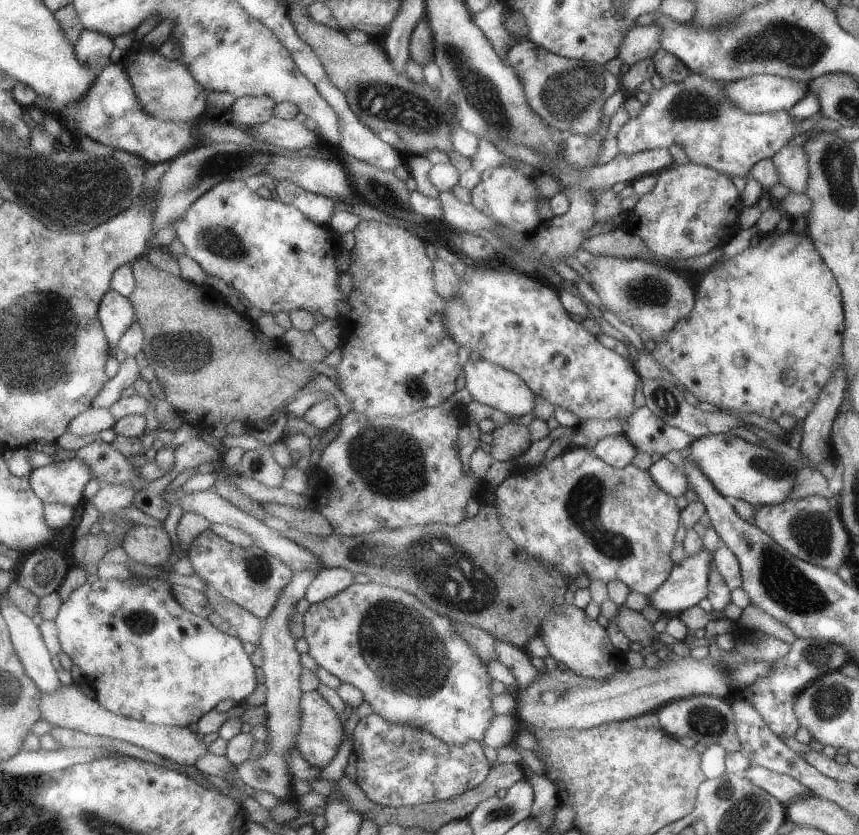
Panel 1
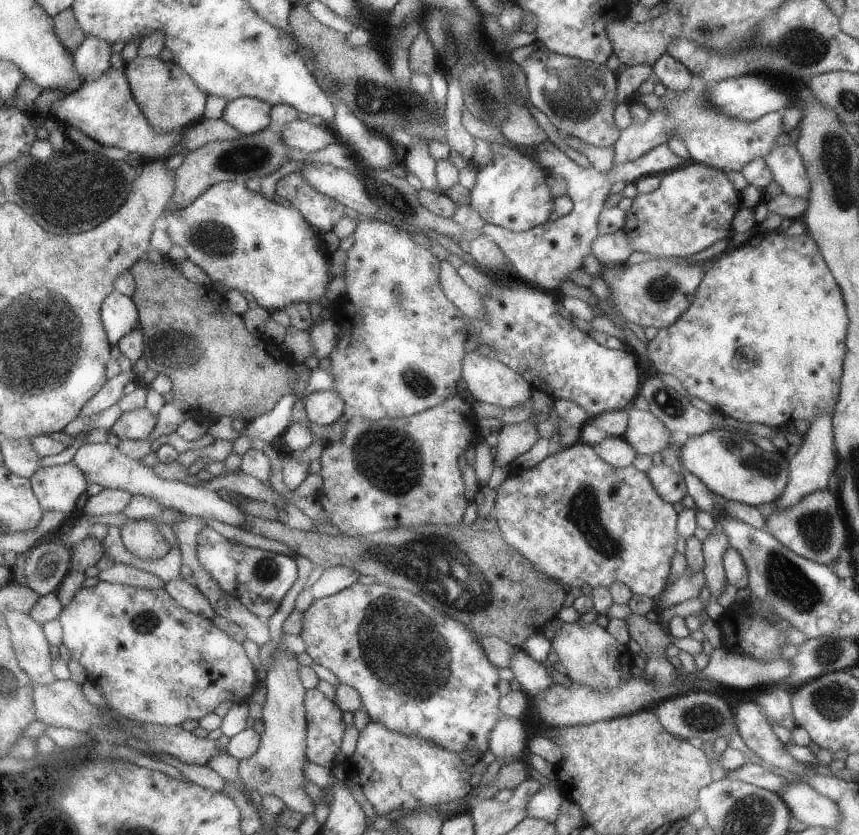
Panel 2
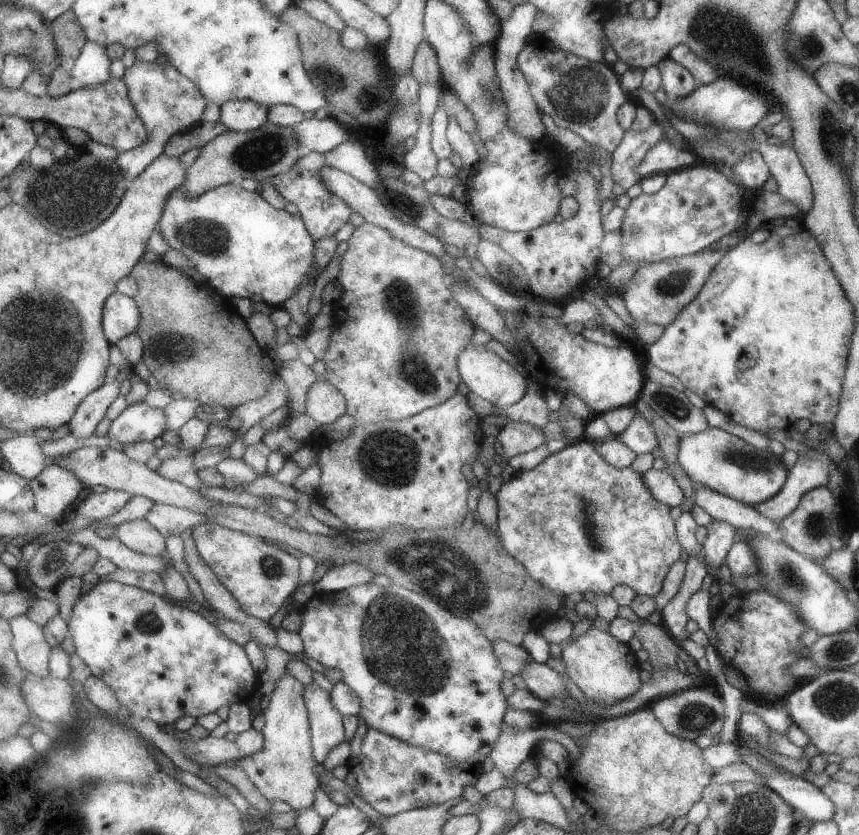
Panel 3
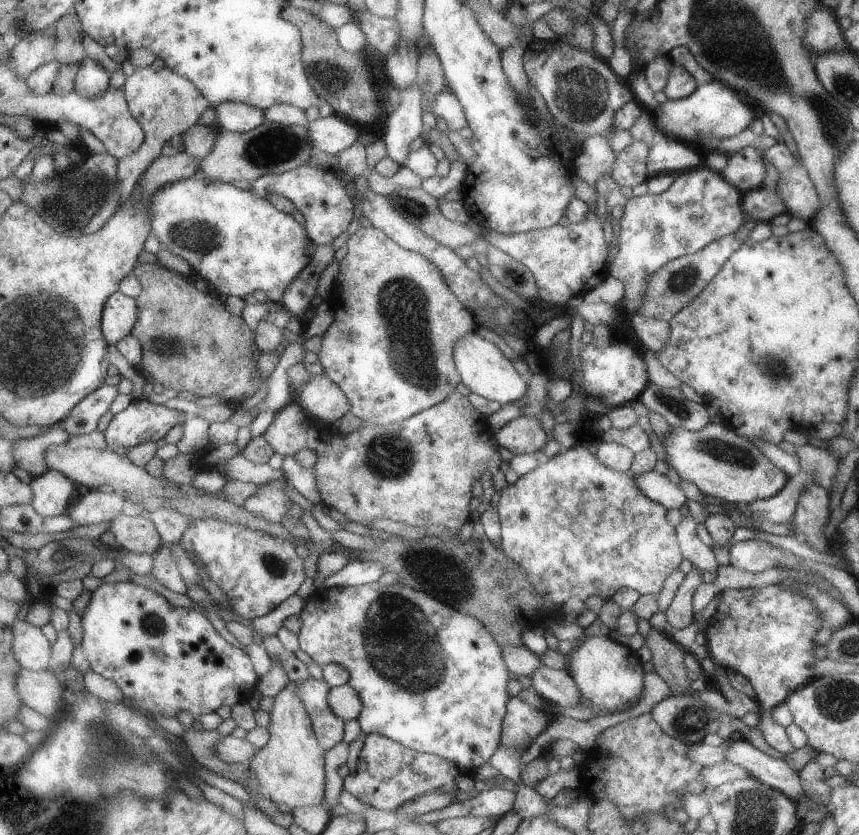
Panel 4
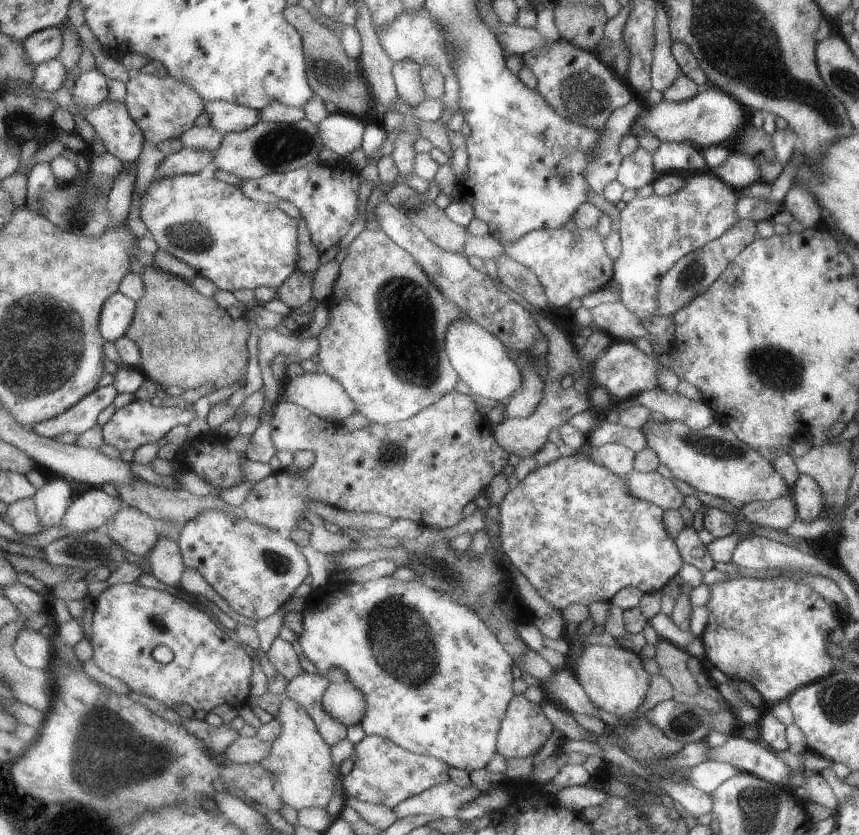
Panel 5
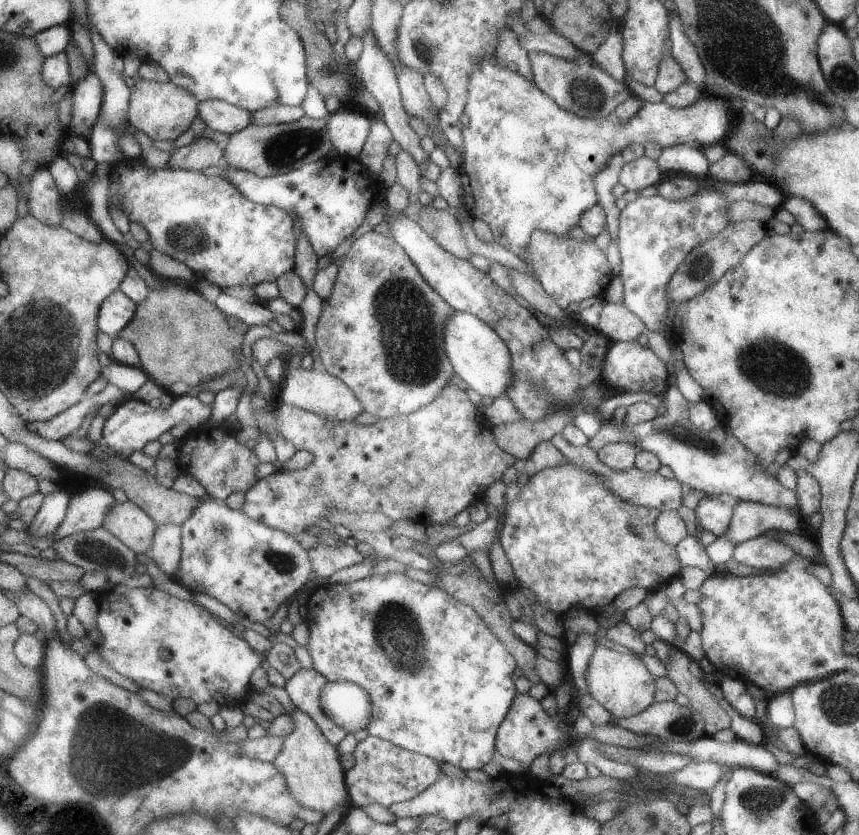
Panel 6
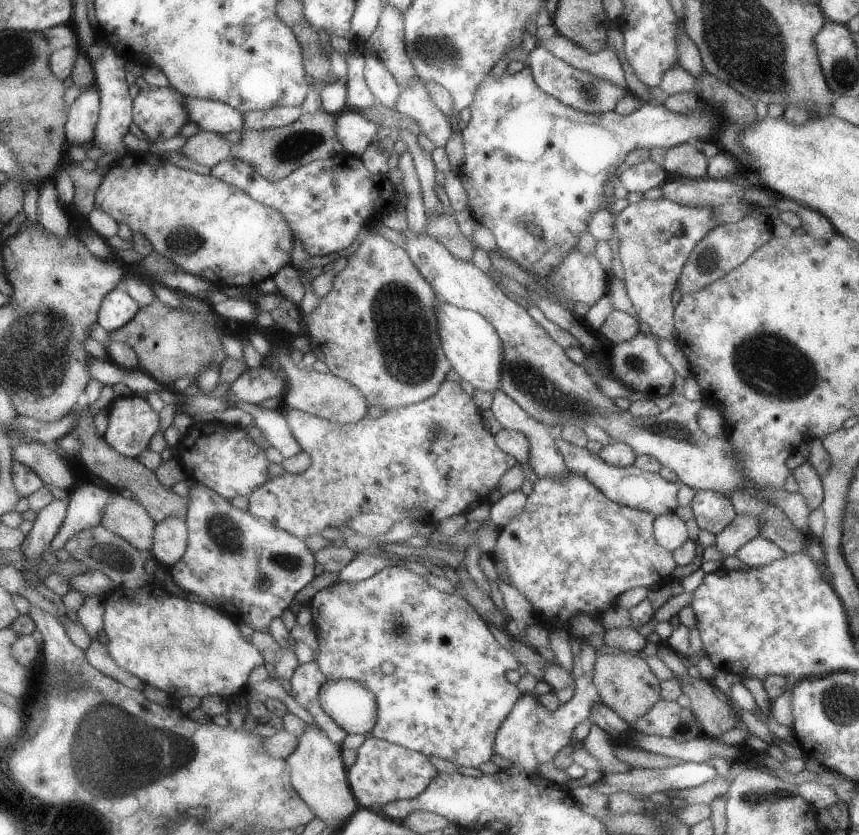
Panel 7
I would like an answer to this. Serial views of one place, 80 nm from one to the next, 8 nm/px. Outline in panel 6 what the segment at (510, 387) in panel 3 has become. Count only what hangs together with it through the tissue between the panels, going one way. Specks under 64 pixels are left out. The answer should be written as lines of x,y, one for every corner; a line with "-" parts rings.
456,311
446,320
444,328
444,347
455,374
481,397
494,399
506,395
512,386
512,360
504,340
480,320
468,312

